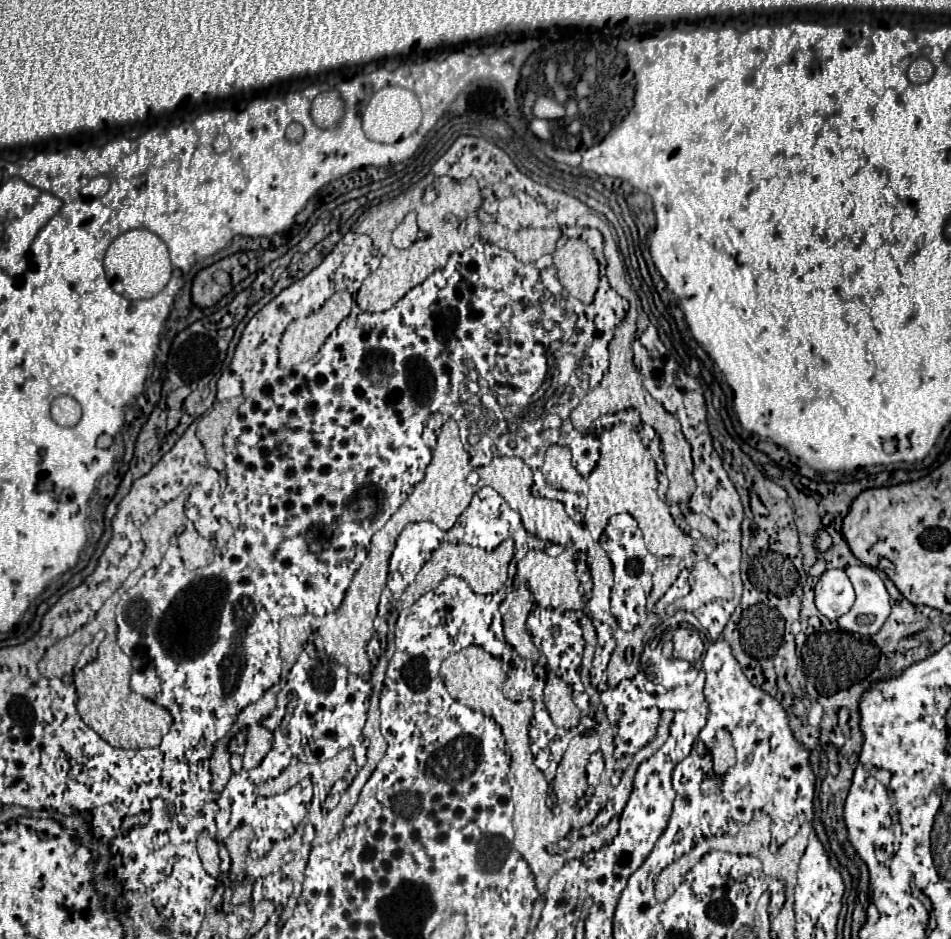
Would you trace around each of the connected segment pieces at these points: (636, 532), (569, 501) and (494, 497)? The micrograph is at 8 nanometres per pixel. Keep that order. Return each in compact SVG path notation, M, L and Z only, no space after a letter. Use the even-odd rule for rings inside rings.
M620 515L610 521L606 531L602 533L600 545L612 559L614 571L614 586L611 590L611 613L617 620L619 627L625 632L633 632L637 626L646 621L646 608L652 608L663 597L666 591L676 581L681 570L672 560L672 555L658 557L646 549L644 533L638 529L637 521L632 515ZM627 570L641 570L631 573Z
M560 491L556 493L556 497L564 503L566 512L573 521L578 525L582 525L587 507L586 496L582 493Z
M491 488L490 497L477 497L475 494L468 509L458 518L454 527L448 531L460 527L460 542L465 541L466 544L485 550L496 549L507 538L512 538L516 542L517 550L523 548L528 532L525 530L519 514L512 510L510 513L505 512L503 504L505 504L504 499L493 488ZM466 522L467 527L465 526Z

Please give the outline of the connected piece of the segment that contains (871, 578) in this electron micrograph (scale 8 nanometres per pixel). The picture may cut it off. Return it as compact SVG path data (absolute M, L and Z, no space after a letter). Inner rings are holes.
M866 565L846 567L856 591L854 607L838 619L838 625L850 633L874 635L890 615L890 595L880 575Z

